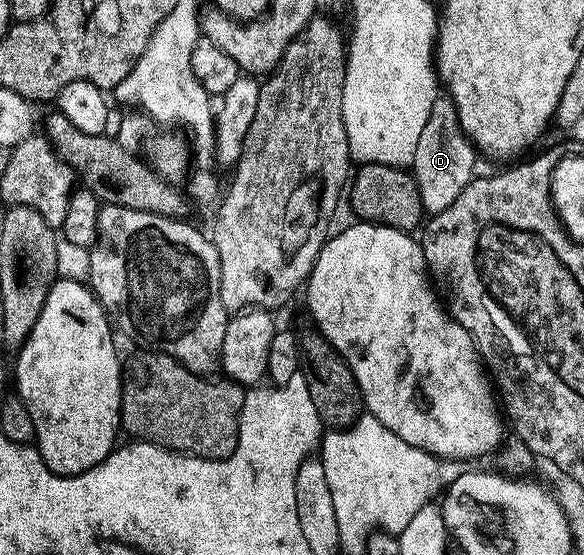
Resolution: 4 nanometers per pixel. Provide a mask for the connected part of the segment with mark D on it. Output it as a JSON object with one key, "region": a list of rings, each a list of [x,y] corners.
{"region":[[[441,96],[433,104],[433,113],[429,116],[424,131],[421,132],[421,140],[417,140],[415,159],[410,164],[424,211],[428,215],[434,216],[445,212],[445,208],[449,208],[449,204],[453,204],[453,200],[461,196],[463,189],[476,177],[475,157],[477,151],[471,139],[459,126],[455,105],[451,103],[450,98]]]}

